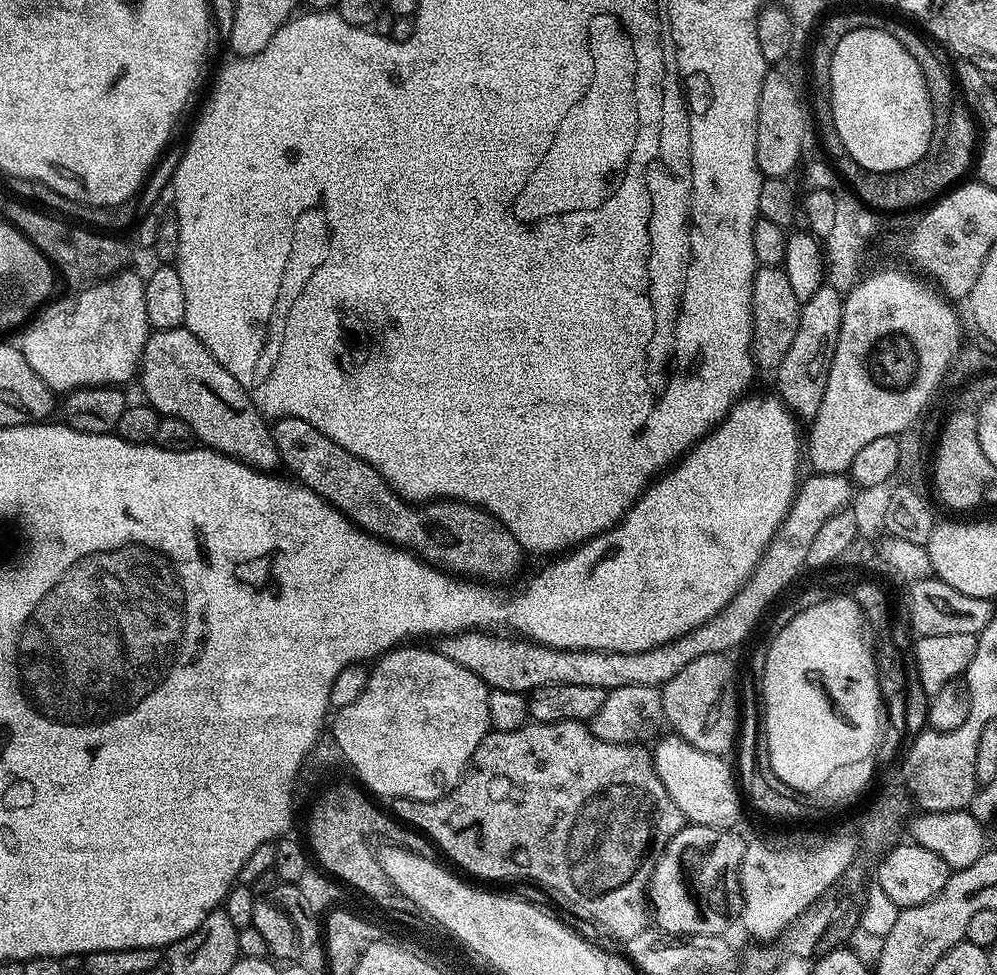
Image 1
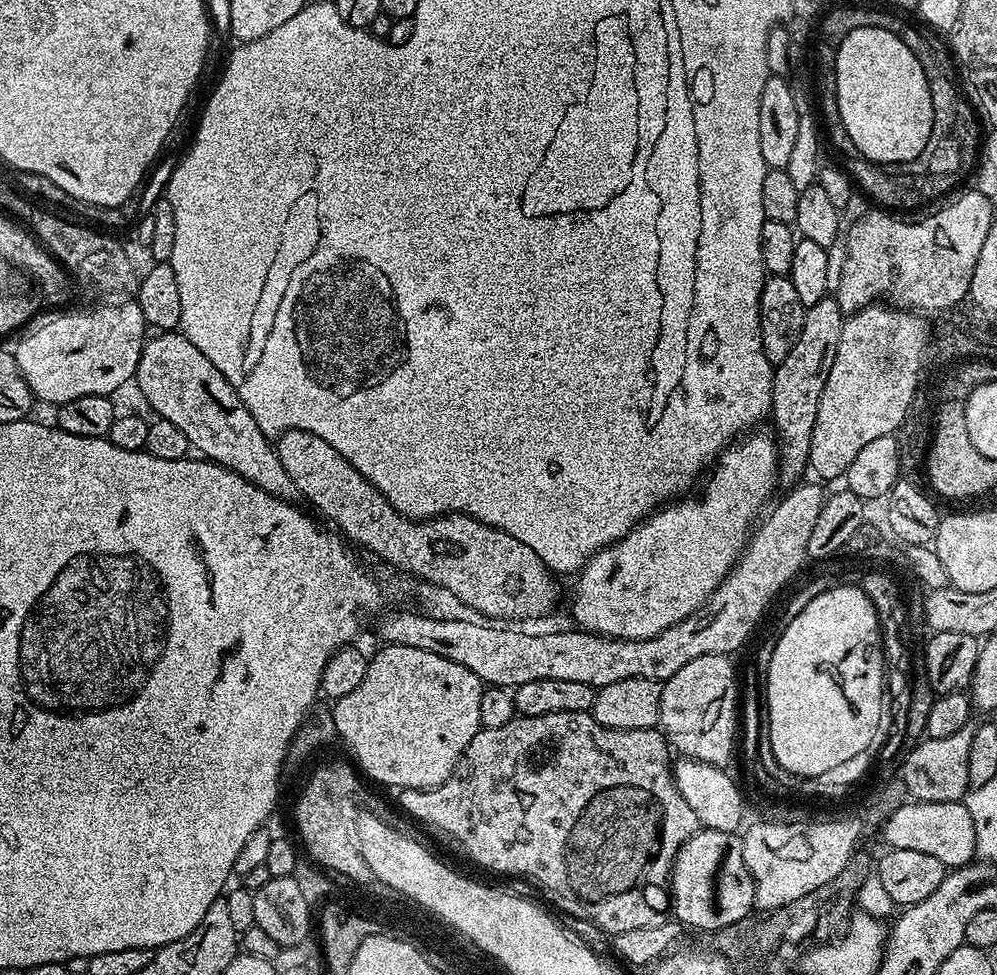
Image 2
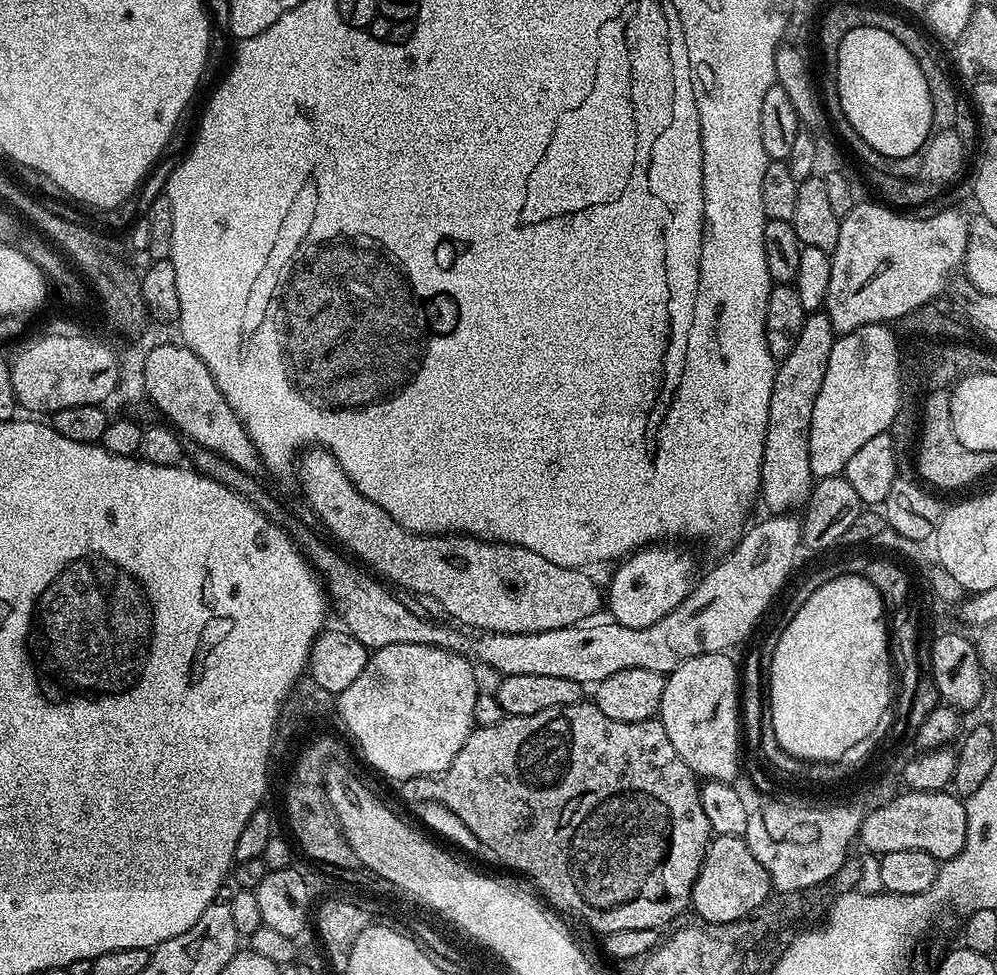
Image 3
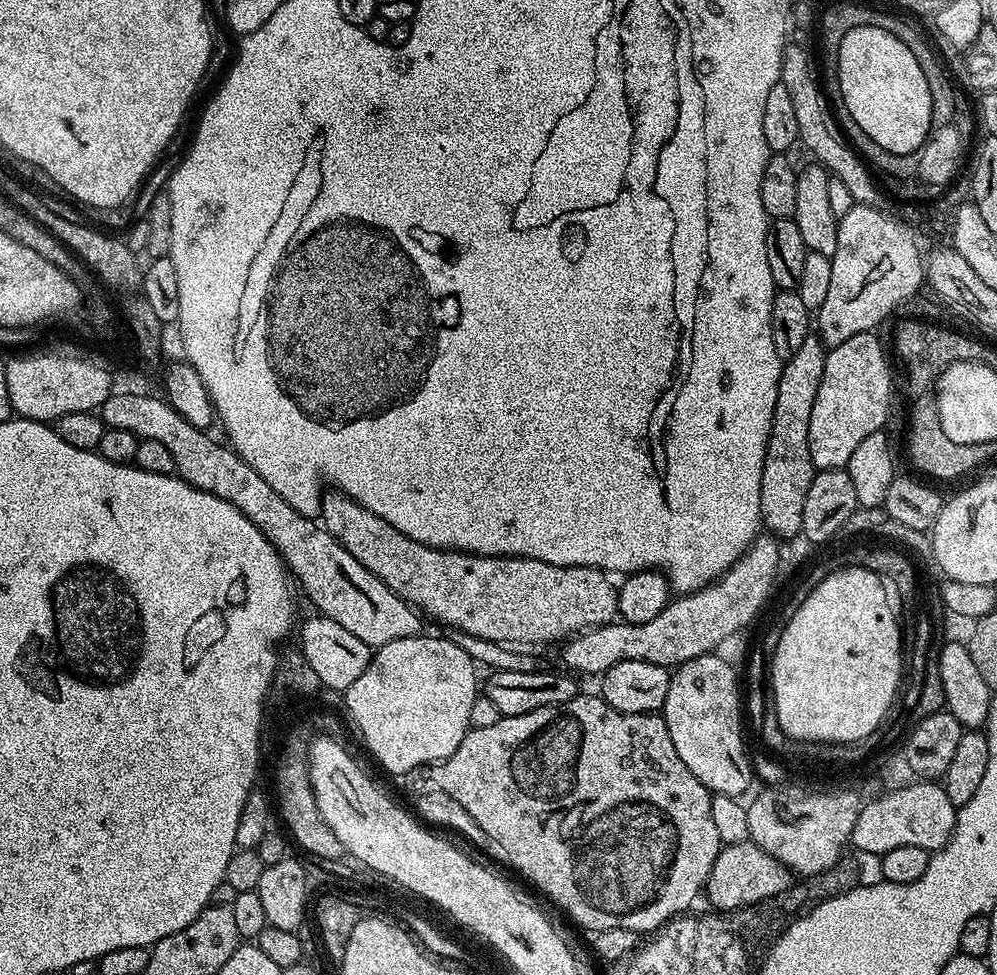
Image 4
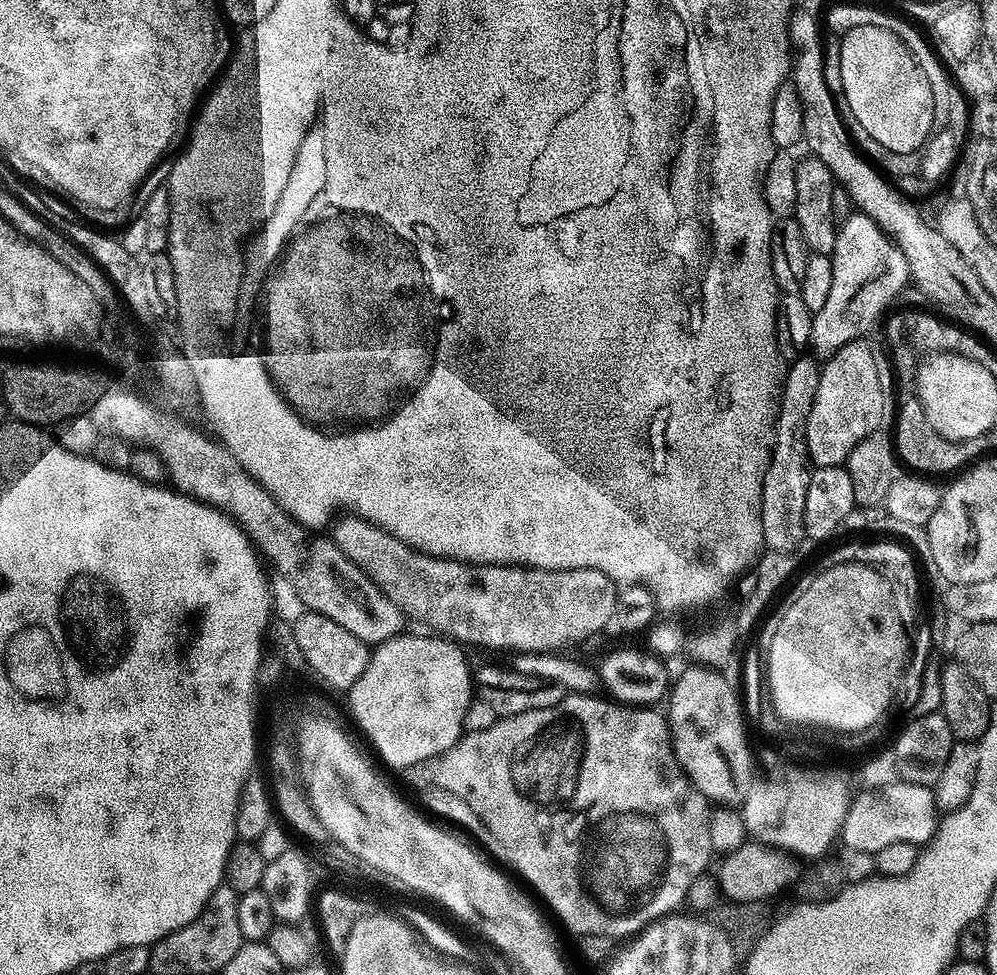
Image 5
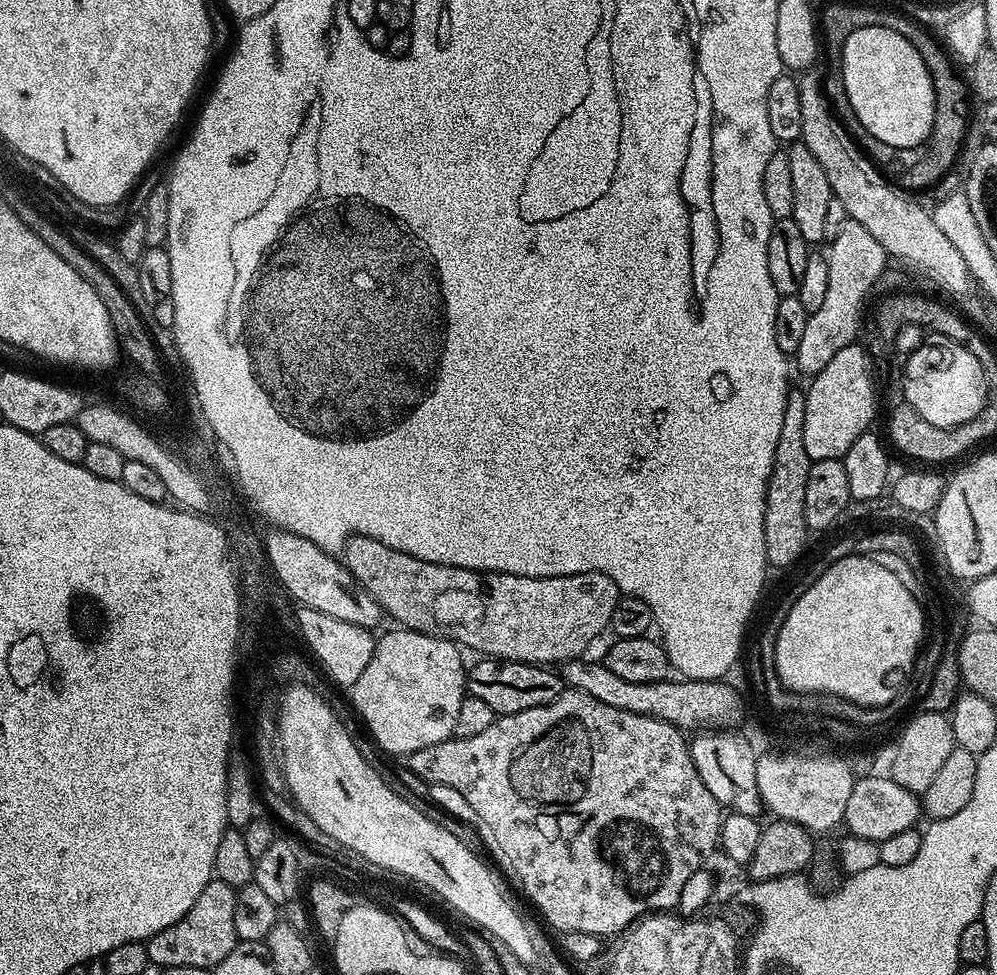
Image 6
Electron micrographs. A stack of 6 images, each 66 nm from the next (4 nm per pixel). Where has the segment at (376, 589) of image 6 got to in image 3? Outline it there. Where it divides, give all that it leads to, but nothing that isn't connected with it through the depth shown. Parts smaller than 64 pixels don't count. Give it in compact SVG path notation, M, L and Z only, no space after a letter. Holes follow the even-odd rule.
M309 447L299 453L298 468L299 464L303 503L312 508L323 530L333 536L331 539L345 553L353 552L365 569L381 572L376 574L389 585L397 584L408 592L429 596L465 629L502 634L545 632L591 621L595 617L592 615L602 608L601 585L599 588L587 571L554 566L554 562L546 562L534 550L480 540L477 536L419 536L398 526L382 506L359 492L332 452Z

